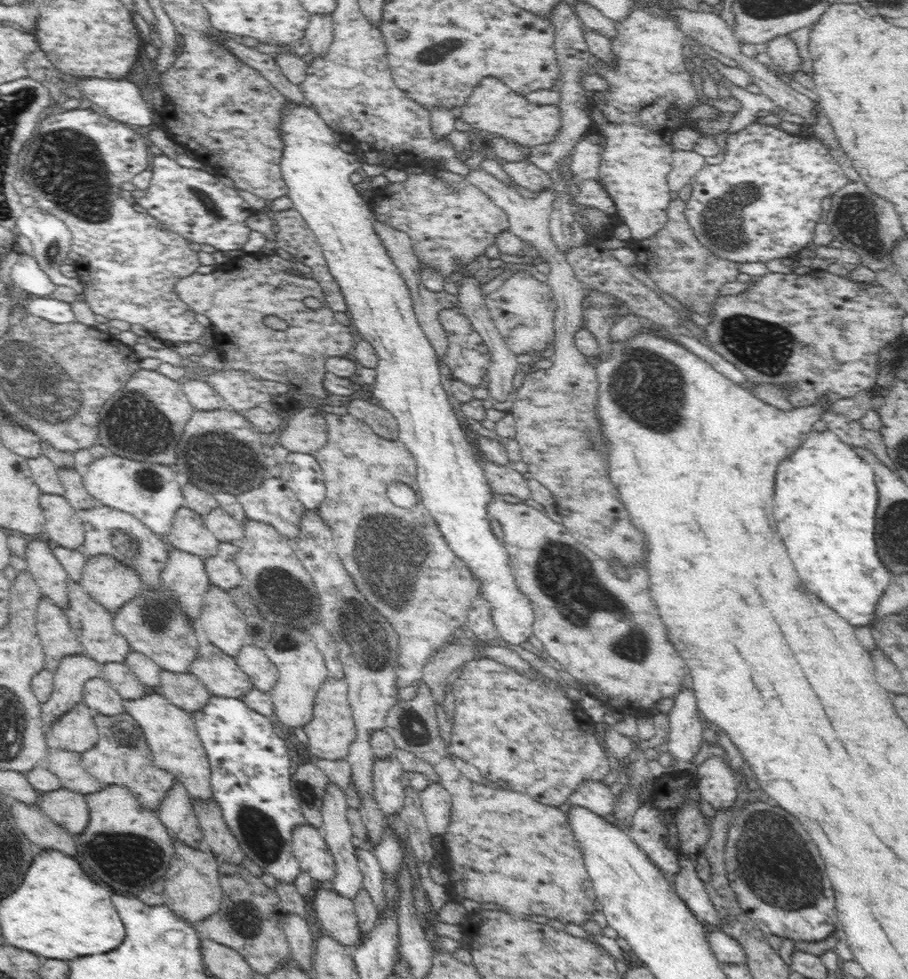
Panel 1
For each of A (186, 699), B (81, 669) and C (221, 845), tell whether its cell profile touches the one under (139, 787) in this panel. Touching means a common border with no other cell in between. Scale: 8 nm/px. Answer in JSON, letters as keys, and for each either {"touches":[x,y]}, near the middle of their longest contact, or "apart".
{"A":"apart","B":"apart","C":"apart"}

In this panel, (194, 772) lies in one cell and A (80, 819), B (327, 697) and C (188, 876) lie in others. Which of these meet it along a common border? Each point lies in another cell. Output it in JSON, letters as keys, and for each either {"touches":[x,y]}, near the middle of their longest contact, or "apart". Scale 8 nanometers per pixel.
{"A":"apart","B":"apart","C":"apart"}

